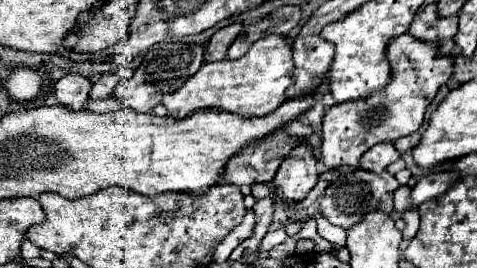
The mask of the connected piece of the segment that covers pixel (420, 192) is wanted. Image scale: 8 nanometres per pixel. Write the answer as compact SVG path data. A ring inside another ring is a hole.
M442 171L442 173L430 173L430 175L424 175L422 179L418 179L418 183L414 185L412 193L410 193L410 203L412 205L420 205L428 199L434 199L438 195L442 195L452 181L456 181L458 175L452 175L448 171Z

